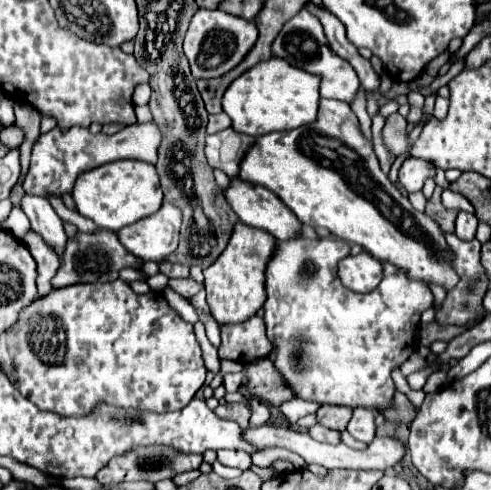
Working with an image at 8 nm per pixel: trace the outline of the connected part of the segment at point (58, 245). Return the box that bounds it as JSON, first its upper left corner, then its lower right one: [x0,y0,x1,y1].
[21,195,67,259]

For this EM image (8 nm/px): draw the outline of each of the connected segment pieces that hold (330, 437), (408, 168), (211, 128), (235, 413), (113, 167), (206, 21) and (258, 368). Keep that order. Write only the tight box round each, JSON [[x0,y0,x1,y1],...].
[[309,425,341,445],[399,157,435,193],[207,113,231,133],[215,403,251,429],[73,161,163,231],[183,7,257,79],[245,357,293,405]]

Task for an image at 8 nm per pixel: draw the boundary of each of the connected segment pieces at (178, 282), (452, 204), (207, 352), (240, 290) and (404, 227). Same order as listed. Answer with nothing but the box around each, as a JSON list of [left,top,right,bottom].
[[169,277,203,299],[441,189,475,213],[195,323,219,373],[203,221,277,323],[239,99,461,291]]

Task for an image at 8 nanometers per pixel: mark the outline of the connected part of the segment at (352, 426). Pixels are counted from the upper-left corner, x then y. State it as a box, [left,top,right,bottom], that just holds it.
[347,409,375,443]

